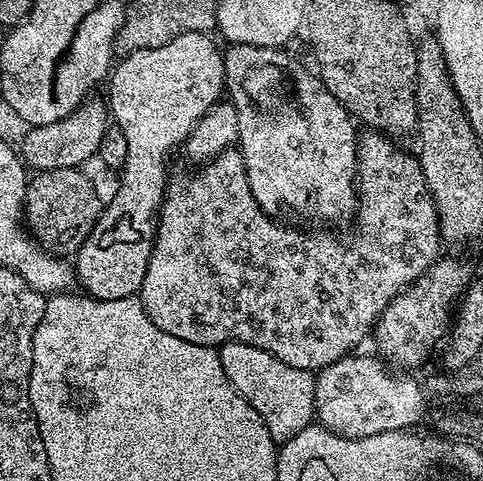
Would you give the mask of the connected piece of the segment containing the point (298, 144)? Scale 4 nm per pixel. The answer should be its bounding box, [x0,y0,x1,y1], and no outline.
[223,42,358,218]

